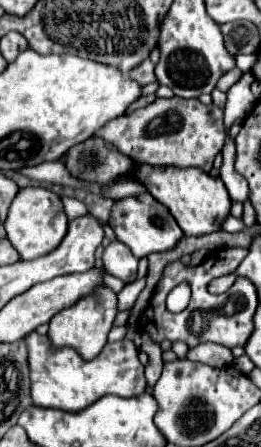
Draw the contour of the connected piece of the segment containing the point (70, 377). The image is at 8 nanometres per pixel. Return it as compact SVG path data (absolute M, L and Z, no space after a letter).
M32 332L26 336L30 380L32 380L32 402L42 408L58 408L64 412L80 412L92 406L106 394L116 394L124 398L140 396L146 390L144 366L138 360L138 348L130 340L108 342L104 350L94 360L84 360L72 348L54 350L48 336Z

